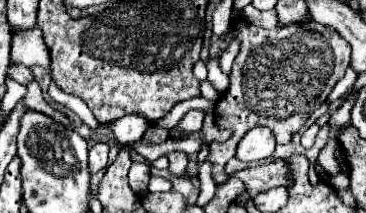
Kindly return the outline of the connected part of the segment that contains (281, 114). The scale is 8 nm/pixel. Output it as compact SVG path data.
M236 18L224 38L212 34L209 56L220 57L232 38L240 40L240 52L234 60L230 86L214 108L218 128L230 130L232 136L226 142L212 142L208 154L216 186L228 180L224 166L234 156L238 142L248 130L254 126L268 126L278 144L288 144L308 116L326 102L334 84L344 76L350 64L350 44L336 30L316 22L286 26L282 30L264 30L244 18Z

